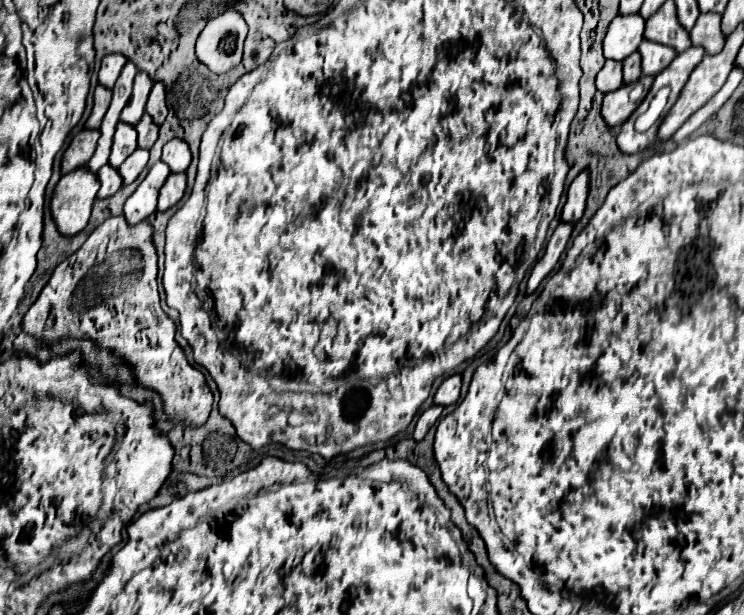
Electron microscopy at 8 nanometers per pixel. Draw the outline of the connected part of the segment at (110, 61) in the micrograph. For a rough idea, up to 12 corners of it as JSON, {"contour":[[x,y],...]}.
{"contour":[[110,54],[102,60],[98,84],[112,88],[126,58]]}

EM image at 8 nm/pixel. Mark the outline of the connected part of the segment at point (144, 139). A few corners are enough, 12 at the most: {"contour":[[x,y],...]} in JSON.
{"contour":[[148,114],[136,126],[138,148],[150,150],[158,138],[158,126]]}

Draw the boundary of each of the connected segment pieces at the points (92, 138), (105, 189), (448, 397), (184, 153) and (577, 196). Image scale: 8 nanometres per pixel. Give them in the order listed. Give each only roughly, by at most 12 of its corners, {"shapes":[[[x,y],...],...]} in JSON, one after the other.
{"shapes":[[[80,130],[62,158],[62,174],[88,164],[98,130]],[[112,166],[98,170],[98,198],[108,198],[122,188],[118,170]],[[460,374],[448,376],[434,404],[450,406],[460,398]],[[174,138],[162,148],[172,172],[186,172],[192,154],[184,140]],[[588,170],[568,188],[560,220],[576,224],[586,208]]]}

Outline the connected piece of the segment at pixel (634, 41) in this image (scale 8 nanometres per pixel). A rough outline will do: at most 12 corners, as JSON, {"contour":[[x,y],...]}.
{"contour":[[640,14],[616,16],[602,50],[622,62],[644,40]]}

